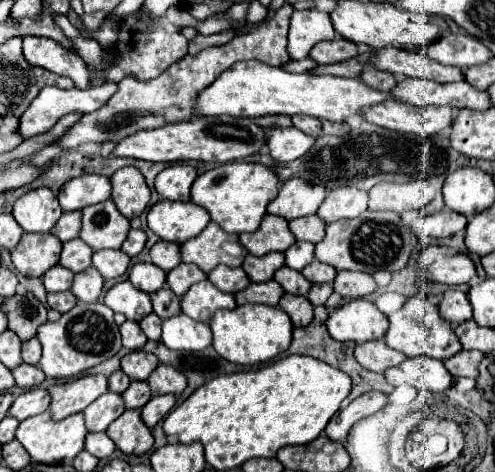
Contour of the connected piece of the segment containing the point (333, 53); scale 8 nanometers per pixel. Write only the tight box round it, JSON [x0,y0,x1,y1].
[310,39,358,65]

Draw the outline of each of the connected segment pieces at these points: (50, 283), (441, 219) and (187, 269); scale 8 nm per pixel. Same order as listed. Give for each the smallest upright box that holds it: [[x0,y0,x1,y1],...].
[[42,265,74,293],[412,211,466,237],[166,263,206,295]]

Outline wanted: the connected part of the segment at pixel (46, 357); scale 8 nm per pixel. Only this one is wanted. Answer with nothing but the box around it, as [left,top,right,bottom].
[36,301,122,379]

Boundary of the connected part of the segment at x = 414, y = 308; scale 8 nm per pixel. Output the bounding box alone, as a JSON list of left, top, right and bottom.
[384,291,462,361]

